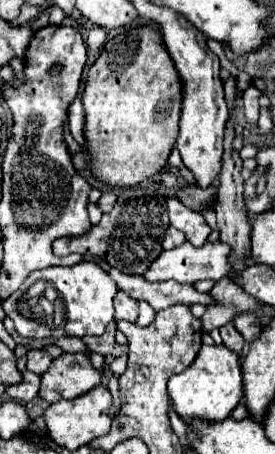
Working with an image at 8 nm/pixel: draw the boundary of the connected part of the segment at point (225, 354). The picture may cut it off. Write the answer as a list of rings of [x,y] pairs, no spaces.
[[[202,345],[196,361],[186,371],[170,377],[168,393],[170,393],[176,415],[184,423],[188,423],[188,419],[222,421],[230,417],[232,409],[240,403],[244,395],[238,355],[226,349],[224,345]]]

